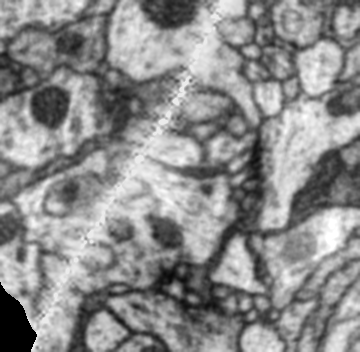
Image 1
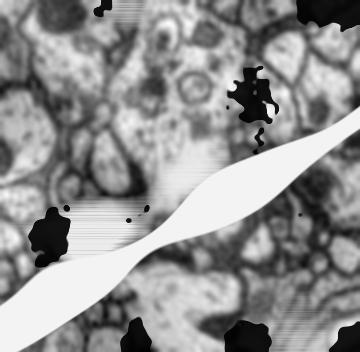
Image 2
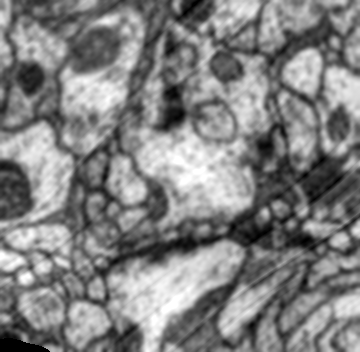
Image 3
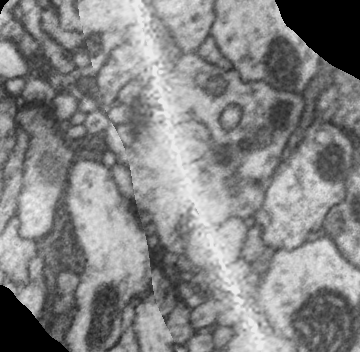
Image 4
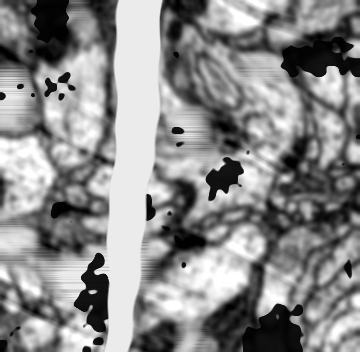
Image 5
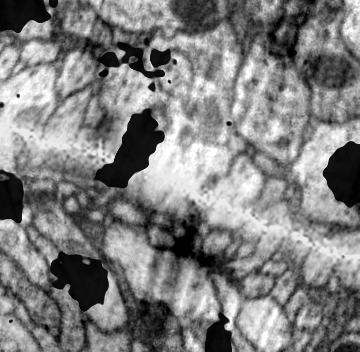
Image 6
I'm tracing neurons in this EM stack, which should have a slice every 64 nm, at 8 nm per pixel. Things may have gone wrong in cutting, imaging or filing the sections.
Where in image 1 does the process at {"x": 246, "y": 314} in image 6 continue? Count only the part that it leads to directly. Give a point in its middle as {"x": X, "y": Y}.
{"x": 316, "y": 69}

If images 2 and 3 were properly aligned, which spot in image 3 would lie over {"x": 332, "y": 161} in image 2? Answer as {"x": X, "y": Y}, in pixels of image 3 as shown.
{"x": 340, "y": 164}

